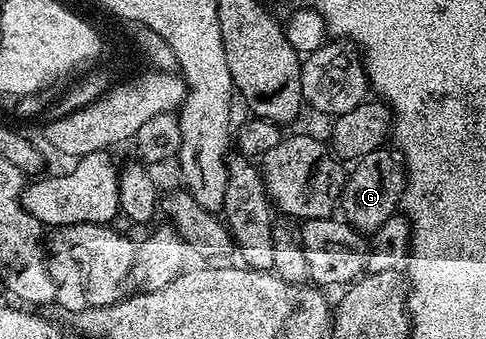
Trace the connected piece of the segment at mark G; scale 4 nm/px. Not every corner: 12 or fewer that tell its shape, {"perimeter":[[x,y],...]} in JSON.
{"perimeter":[[387,148],[354,163],[344,219],[373,234],[396,215],[406,184]]}

